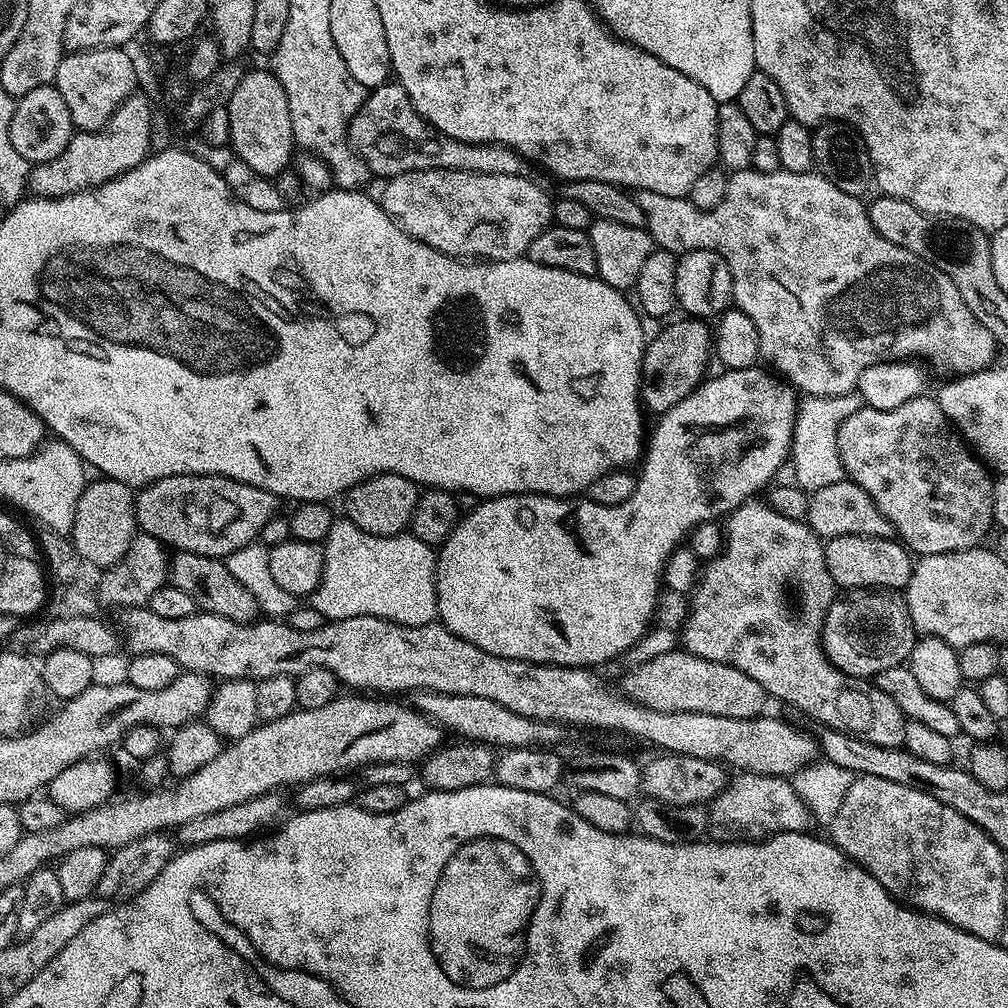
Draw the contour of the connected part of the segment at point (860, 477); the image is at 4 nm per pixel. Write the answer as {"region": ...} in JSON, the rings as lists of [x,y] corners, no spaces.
{"region":[[[921,394],[910,398],[910,402],[902,402],[902,406],[894,406],[894,410],[874,410],[867,406],[861,406],[857,412],[850,414],[846,422],[838,430],[838,452],[842,458],[842,466],[847,479],[852,480],[862,490],[866,490],[888,521],[892,524],[892,531],[902,541],[905,548],[911,550],[917,557],[929,556],[930,554],[946,554],[957,552],[967,548],[977,547],[980,540],[988,531],[993,531],[994,521],[992,518],[992,481],[993,473],[989,471],[983,460],[972,451],[963,436],[952,427],[952,424],[942,414],[942,406],[939,399],[928,397],[928,394]]]}

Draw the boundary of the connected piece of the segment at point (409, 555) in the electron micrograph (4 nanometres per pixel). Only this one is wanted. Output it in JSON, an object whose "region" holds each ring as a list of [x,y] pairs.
{"region":[[[347,518],[337,519],[330,526],[328,539],[324,541],[324,579],[322,590],[314,596],[314,607],[323,612],[325,621],[377,616],[395,624],[422,626],[437,619],[436,611],[436,558],[433,545],[422,542],[410,534],[375,536],[366,534]]]}

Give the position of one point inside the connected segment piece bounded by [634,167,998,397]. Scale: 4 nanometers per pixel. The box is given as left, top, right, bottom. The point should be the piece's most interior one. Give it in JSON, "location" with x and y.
{"location":[830,296]}

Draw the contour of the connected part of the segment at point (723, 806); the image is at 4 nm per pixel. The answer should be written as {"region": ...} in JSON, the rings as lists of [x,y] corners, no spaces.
{"region":[[[753,772],[733,775],[710,804],[710,824],[721,828],[725,837],[736,842],[751,842],[775,836],[777,832],[802,832],[809,826],[807,804],[794,790],[791,779]]]}

